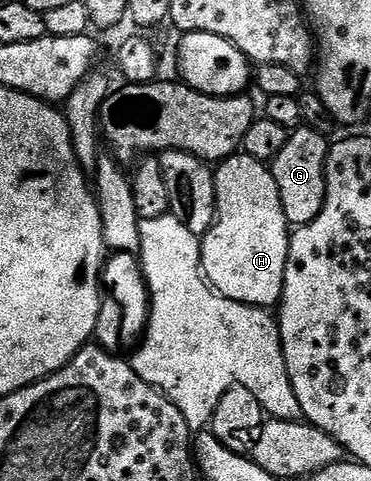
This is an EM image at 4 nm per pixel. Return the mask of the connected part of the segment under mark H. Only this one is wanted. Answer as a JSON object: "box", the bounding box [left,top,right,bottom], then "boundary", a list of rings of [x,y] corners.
{"box":[199,152,291,307],"boundary":[[[245,152],[226,157],[215,169],[215,221],[201,238],[199,250],[203,256],[203,276],[207,284],[234,301],[260,307],[278,306],[283,297],[285,267],[291,246],[287,216],[277,191],[277,179],[264,162],[253,159]]]}

